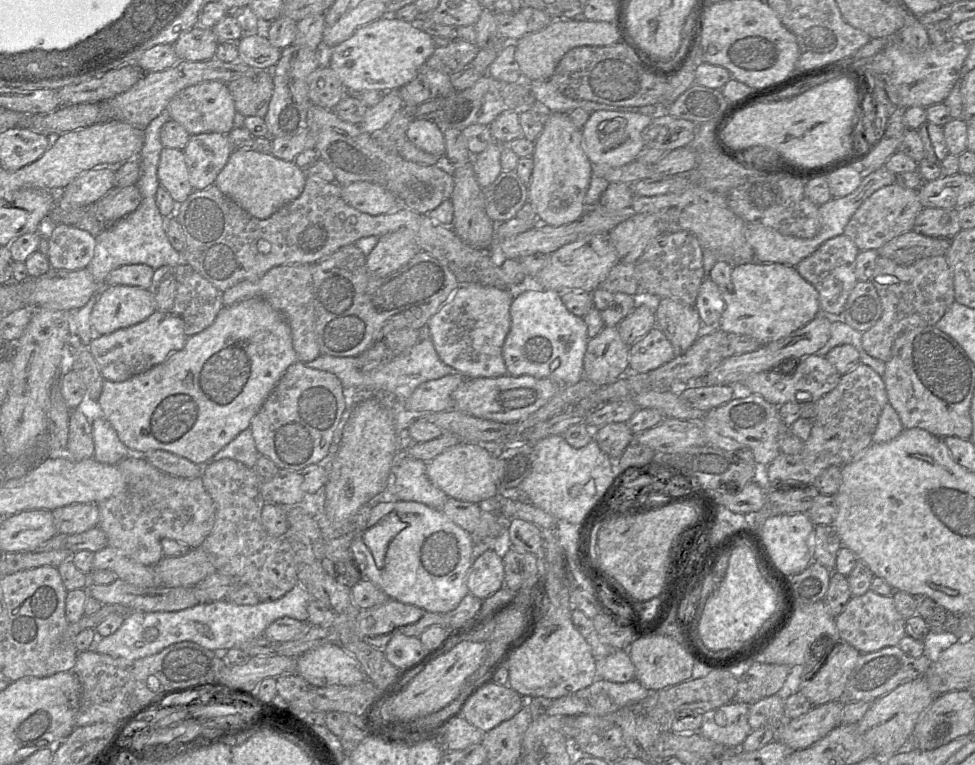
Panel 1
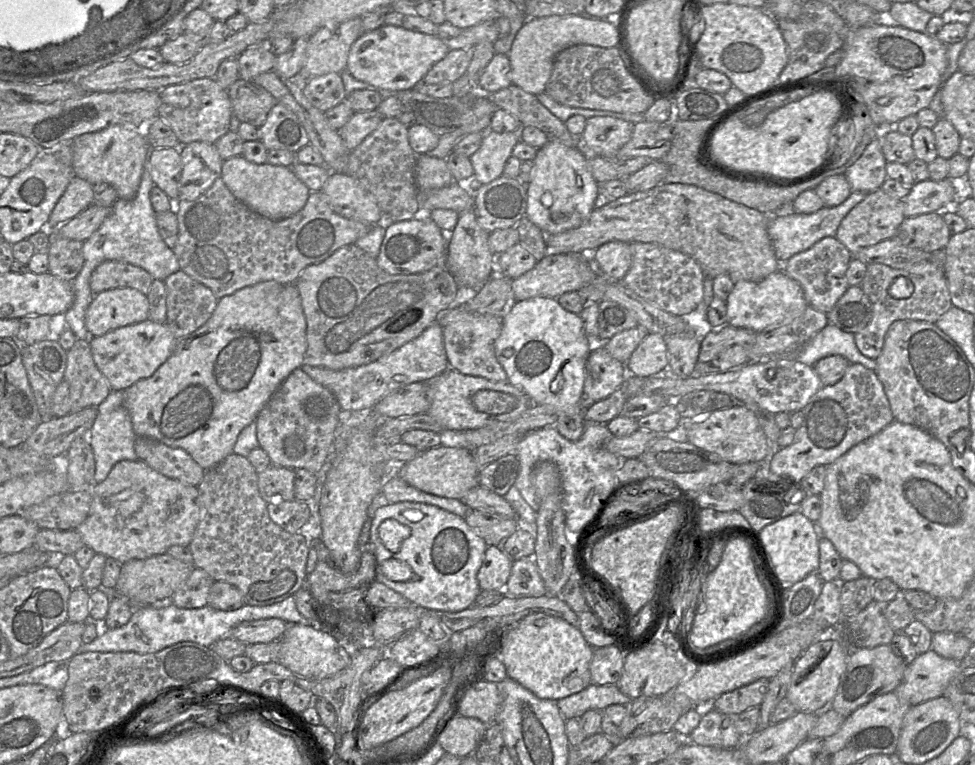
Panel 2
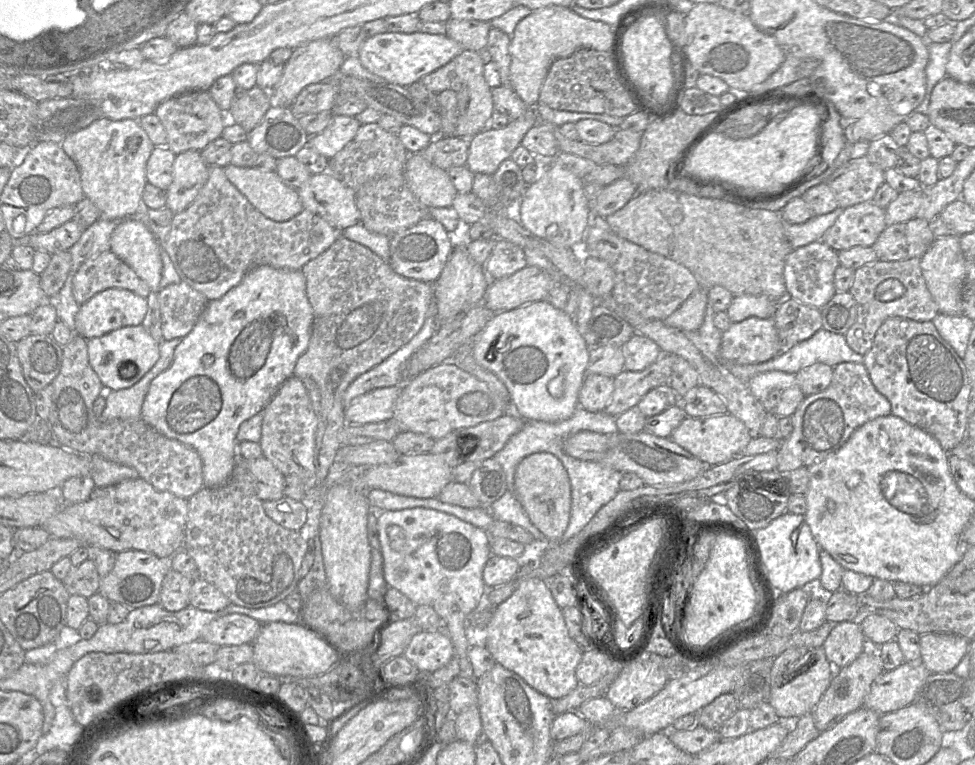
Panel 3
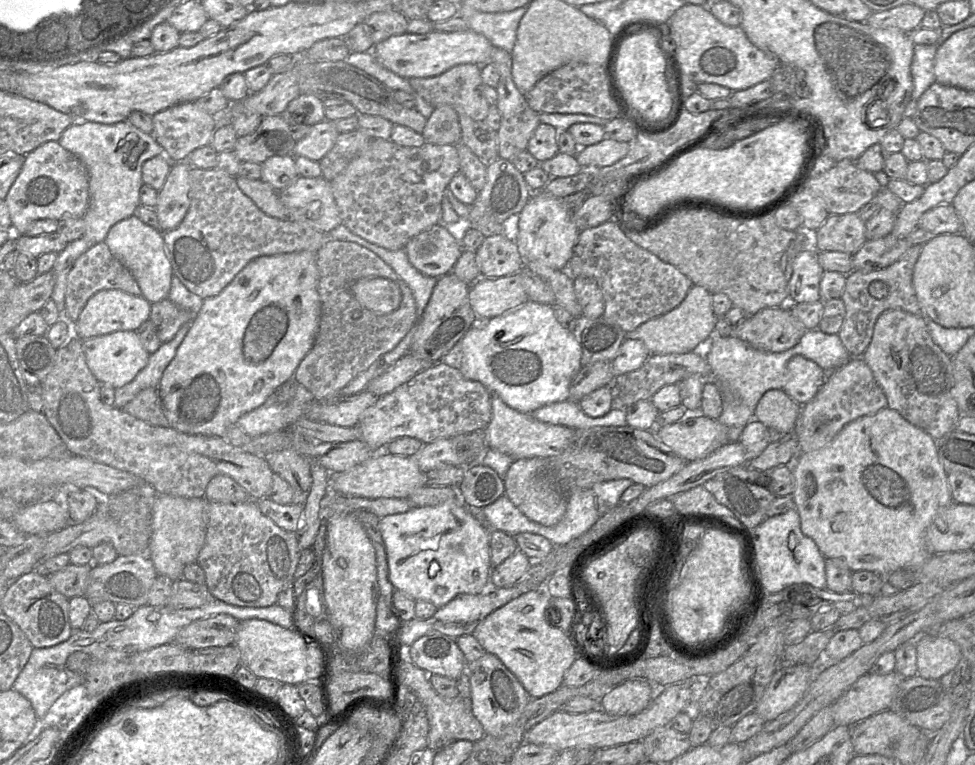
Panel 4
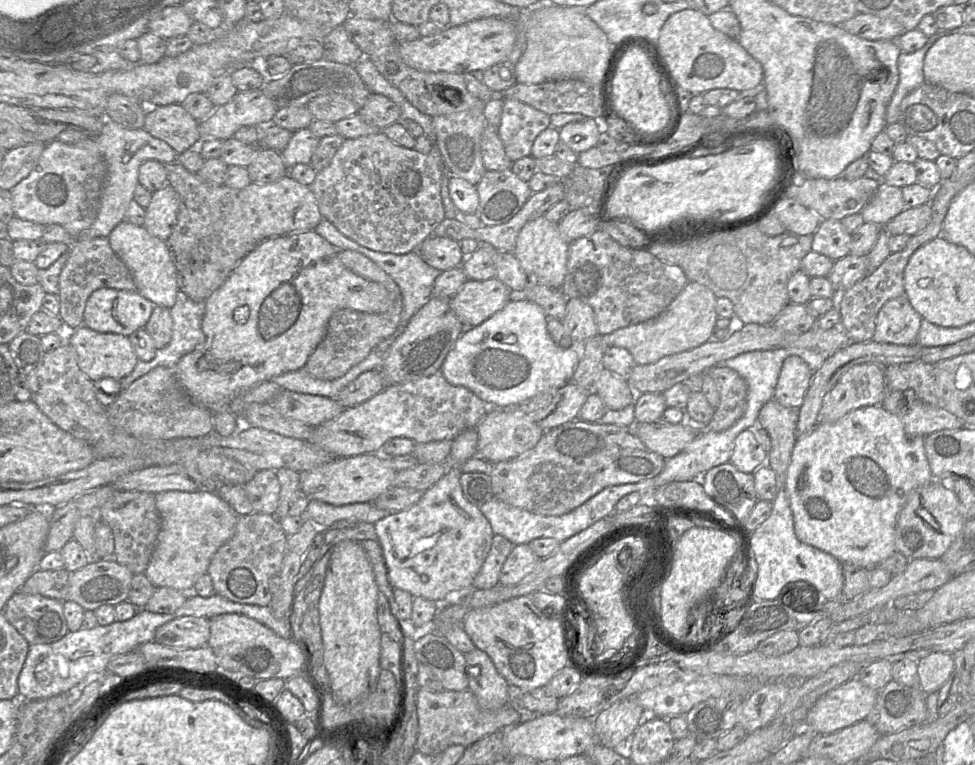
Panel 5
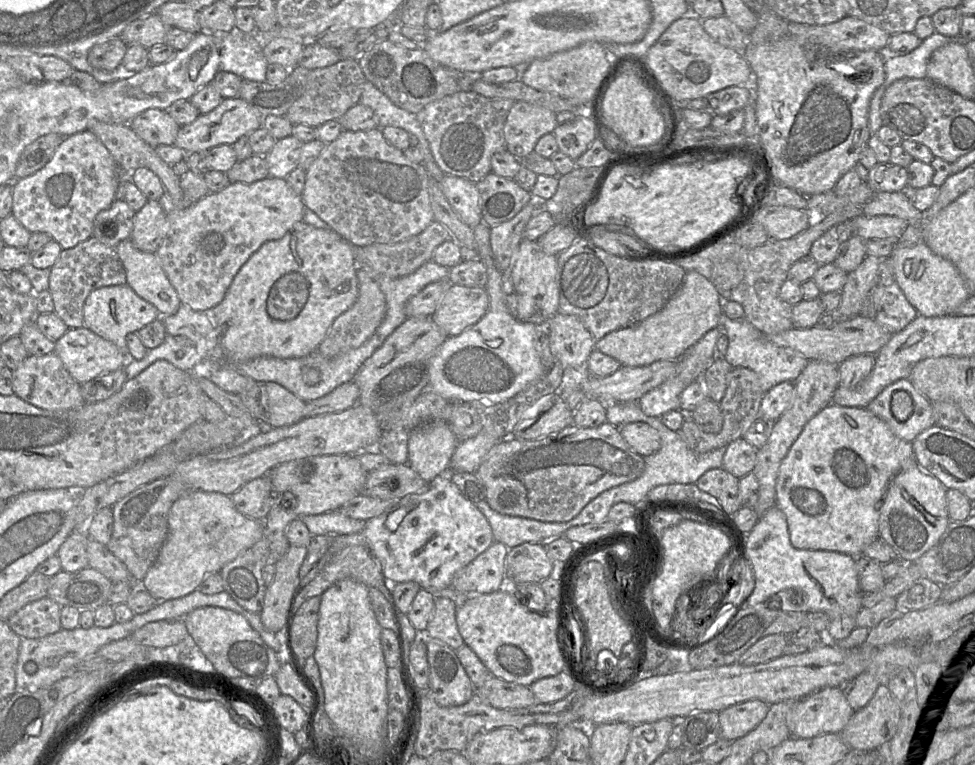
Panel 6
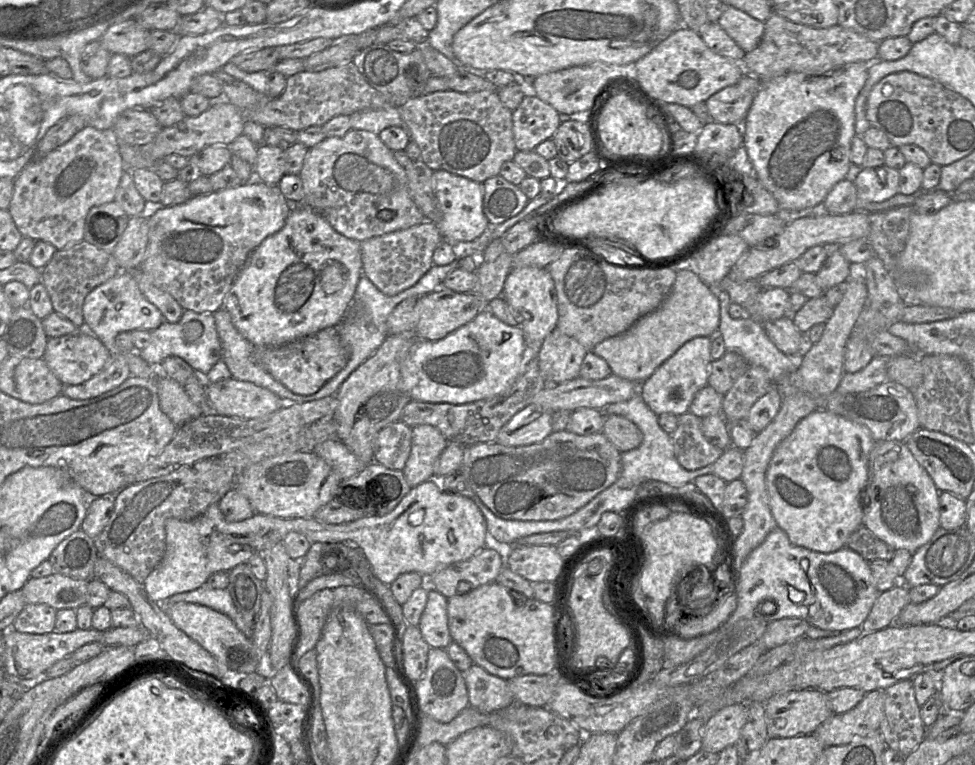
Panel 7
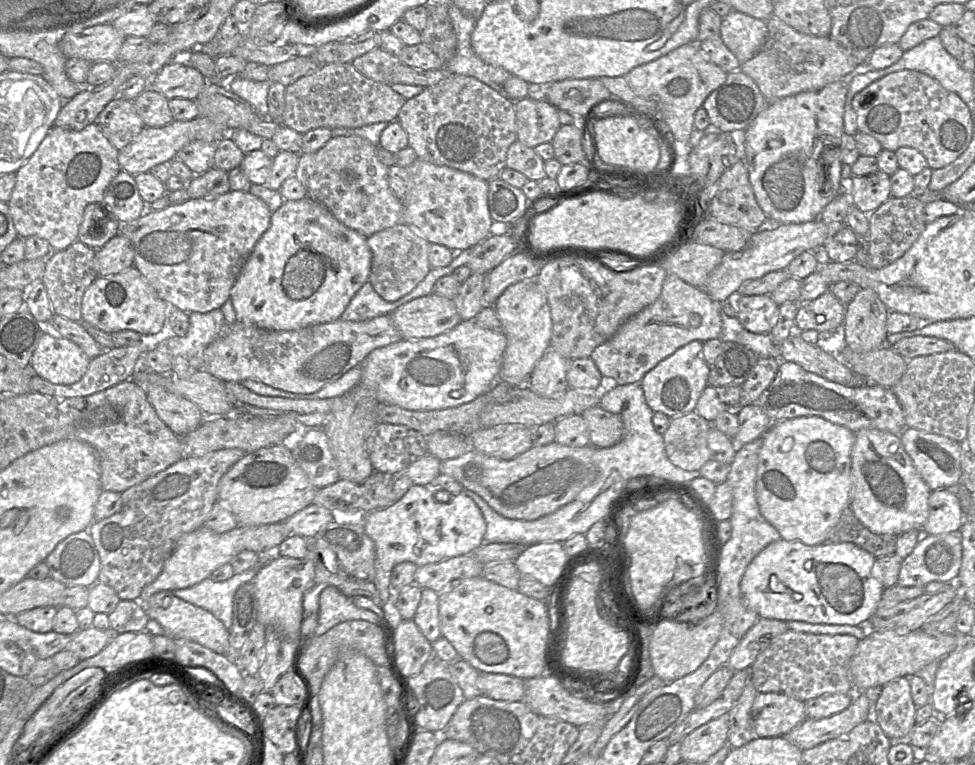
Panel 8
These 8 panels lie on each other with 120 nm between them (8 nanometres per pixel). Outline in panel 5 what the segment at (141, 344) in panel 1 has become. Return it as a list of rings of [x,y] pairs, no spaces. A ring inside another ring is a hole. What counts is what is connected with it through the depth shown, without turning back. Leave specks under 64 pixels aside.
[[[84,325],[66,332],[66,343],[74,348],[79,368],[93,382],[107,377],[120,380],[131,373],[138,362],[127,336],[97,332]]]

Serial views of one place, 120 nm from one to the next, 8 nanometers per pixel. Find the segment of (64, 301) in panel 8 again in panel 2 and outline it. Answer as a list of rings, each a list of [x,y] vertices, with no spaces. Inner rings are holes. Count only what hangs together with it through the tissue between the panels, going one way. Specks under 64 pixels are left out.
[[[104,261],[90,277],[94,295],[115,288],[134,288],[147,295],[154,279],[143,268],[120,261]]]

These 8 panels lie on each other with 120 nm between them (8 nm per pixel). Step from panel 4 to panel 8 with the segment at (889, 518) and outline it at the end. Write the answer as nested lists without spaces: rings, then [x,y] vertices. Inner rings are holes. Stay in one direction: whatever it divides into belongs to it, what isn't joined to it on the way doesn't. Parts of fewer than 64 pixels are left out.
[[[803,416],[772,422],[771,427],[761,436],[762,445],[758,454],[756,472],[756,499],[761,515],[779,532],[786,541],[798,541],[808,546],[823,544],[838,523],[842,512],[849,506],[851,490],[851,450],[855,442],[855,433],[848,428],[834,424],[819,416]]]

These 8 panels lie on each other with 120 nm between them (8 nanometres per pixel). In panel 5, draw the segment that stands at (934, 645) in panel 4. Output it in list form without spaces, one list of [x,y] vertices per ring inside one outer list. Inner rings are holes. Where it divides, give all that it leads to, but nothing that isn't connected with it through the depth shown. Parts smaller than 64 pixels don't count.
[[[933,652],[918,660],[920,688],[928,695],[938,691],[955,669],[951,653]]]

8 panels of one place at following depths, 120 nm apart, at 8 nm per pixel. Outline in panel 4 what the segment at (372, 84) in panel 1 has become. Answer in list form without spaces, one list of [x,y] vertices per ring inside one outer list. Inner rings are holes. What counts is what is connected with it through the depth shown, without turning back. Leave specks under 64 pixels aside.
[[[471,29],[458,32],[431,31],[426,34],[393,35],[374,45],[372,53],[388,70],[409,78],[437,76],[459,64],[483,65],[490,60],[493,45],[482,34]]]

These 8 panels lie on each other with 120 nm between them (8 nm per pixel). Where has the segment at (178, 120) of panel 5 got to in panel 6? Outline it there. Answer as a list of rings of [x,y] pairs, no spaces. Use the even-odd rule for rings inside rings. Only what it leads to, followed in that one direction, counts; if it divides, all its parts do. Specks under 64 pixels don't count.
[[[148,109],[134,117],[129,125],[153,148],[174,145],[181,128],[169,113],[162,109]]]

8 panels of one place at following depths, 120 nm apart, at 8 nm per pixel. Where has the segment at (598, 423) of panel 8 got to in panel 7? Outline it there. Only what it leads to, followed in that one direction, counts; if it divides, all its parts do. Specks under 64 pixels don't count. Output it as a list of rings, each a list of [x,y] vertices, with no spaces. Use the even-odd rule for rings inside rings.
[[[619,415],[605,416],[601,432],[621,453],[639,447],[643,441],[637,425]]]

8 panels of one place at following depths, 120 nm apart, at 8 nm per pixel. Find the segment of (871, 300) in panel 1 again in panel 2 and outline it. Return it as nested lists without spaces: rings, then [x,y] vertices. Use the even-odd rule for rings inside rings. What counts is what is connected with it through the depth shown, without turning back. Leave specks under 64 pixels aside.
[[[859,285],[850,286],[827,313],[829,324],[853,334],[864,329],[871,318],[871,301]]]

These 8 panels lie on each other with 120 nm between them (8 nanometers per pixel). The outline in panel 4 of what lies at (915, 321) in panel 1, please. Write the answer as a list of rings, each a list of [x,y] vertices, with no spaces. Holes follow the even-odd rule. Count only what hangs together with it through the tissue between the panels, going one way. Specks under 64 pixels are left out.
[[[921,244],[912,245],[897,261],[891,265],[872,271],[853,270],[846,278],[841,296],[846,314],[838,333],[843,345],[853,357],[861,357],[869,346],[878,317],[888,309],[901,309],[922,315],[915,289],[913,287],[914,266],[922,251]]]

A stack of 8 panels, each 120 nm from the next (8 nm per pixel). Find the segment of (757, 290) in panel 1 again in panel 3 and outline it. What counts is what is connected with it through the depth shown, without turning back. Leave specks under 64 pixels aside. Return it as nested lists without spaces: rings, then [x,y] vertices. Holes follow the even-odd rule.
[[[742,295],[733,297],[726,312],[731,322],[738,323],[749,317],[773,318],[777,306],[765,295]]]

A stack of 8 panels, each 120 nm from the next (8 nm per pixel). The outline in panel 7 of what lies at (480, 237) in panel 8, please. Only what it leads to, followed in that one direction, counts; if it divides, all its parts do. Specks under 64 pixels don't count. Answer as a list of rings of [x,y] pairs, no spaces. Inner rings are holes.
[[[439,170],[433,173],[433,186],[441,211],[441,218],[435,224],[444,241],[450,243],[473,241],[485,232],[489,221],[483,212],[483,183]]]

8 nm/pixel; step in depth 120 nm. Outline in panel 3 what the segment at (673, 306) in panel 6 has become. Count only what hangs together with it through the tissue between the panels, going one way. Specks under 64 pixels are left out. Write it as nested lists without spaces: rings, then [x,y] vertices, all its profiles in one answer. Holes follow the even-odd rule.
[[[699,287],[663,322],[685,331],[698,331],[703,324],[708,303],[708,291]]]

